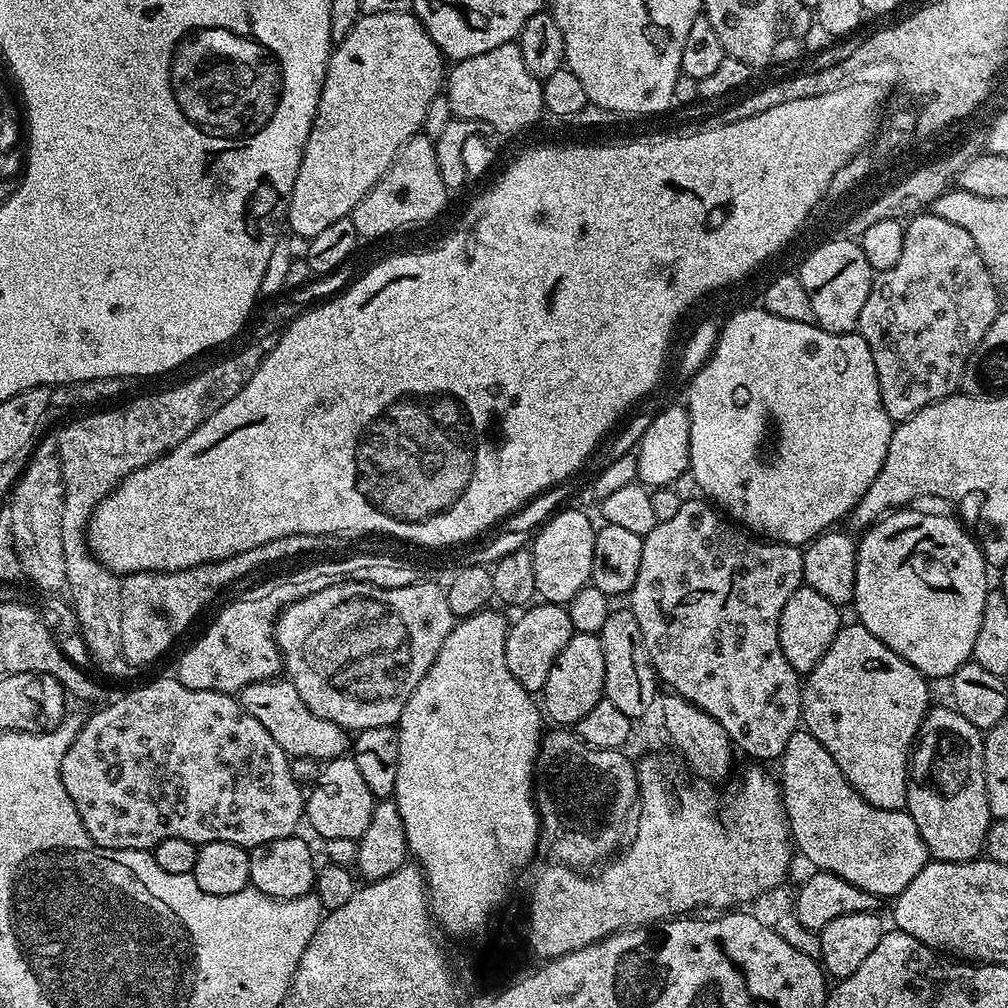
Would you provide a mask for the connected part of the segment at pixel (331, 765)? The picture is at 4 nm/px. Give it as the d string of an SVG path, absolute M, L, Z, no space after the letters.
M345 754L329 760L321 768L324 769L321 772L319 769L311 785L312 793L309 791L306 796L306 824L320 835L321 841L330 838L359 840L362 834L366 834L366 826L370 826L376 797L372 795L370 786L366 786L358 766L354 766L351 755Z

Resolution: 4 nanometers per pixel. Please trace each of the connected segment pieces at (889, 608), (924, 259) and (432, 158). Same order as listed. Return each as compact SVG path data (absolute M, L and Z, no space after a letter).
M905 506L897 511L889 512L882 520L876 521L871 528L859 537L856 549L856 586L854 588L854 609L856 608L855 619L874 638L886 642L894 654L898 654L910 666L914 666L925 678L932 676L944 676L950 678L966 663L972 660L974 650L974 638L978 638L978 626L982 626L982 606L986 606L986 594L990 590L988 584L989 565L984 559L984 553L977 537L955 515L939 516L936 512L915 512L915 507Z
M931 210L904 224L902 255L890 270L875 273L870 298L862 306L858 325L858 335L870 346L870 354L874 354L882 406L886 406L892 421L909 420L918 410L946 399L961 387L968 359L1002 310L1000 299L1001 293L990 278L990 270L986 270L986 262L982 262L982 254L978 254L978 246L974 246L974 238L962 226L938 218Z
M417 134L402 142L402 150L394 154L394 162L382 174L382 178L354 206L350 219L361 241L380 240L395 232L408 232L428 224L448 204L450 189L438 174L438 154L436 141L428 136Z

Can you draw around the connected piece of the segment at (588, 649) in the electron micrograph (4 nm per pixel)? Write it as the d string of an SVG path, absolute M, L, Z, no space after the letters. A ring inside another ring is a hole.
M573 632L570 642L562 649L562 654L554 658L554 667L550 670L550 678L546 678L546 686L542 693L542 712L553 720L556 726L575 726L589 710L594 710L598 702L604 699L604 679L606 678L606 662L602 658L602 642L594 632Z

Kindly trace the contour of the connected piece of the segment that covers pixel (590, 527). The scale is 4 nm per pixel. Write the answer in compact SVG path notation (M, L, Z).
M567 508L557 511L545 520L530 540L537 597L549 604L565 606L570 602L570 598L574 598L574 594L578 594L578 590L589 587L596 541L596 528L591 518L576 508Z

